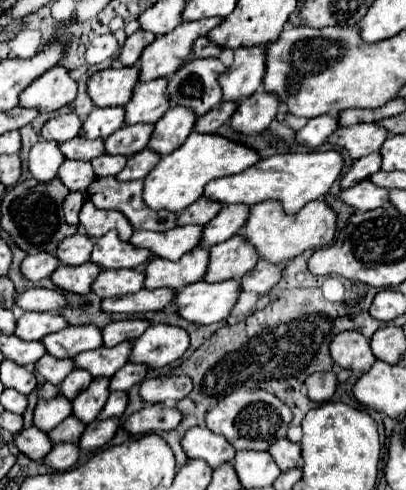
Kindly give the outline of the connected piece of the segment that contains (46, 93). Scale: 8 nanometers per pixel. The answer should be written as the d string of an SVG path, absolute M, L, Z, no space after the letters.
M61 65L45 71L37 77L21 95L19 107L35 109L39 113L51 113L69 105L77 95L77 83L69 77L69 71Z

